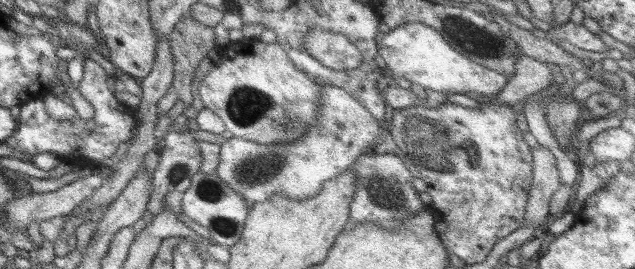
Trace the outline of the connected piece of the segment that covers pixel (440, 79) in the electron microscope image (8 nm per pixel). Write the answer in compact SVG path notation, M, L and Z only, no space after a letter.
M418 22L405 23L395 29L391 28L389 33L384 33L383 39L378 44L378 54L385 61L385 70L391 78L405 77L407 81L421 85L425 90L465 95L477 93L493 98L508 82L505 74L497 73L475 63L472 59L467 59L451 48L435 29Z

